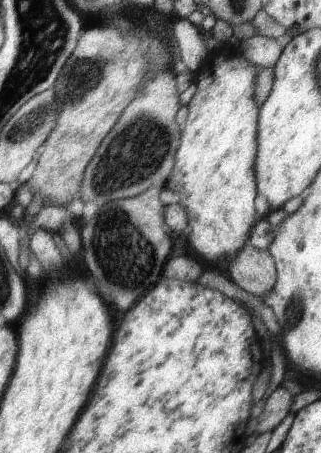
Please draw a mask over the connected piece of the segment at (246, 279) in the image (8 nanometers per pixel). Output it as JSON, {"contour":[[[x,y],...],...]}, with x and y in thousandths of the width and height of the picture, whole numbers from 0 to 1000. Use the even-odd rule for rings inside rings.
{"contour":[[[766,536],[735,567],[710,574],[720,620],[748,638],[798,656],[816,656],[822,647],[847,642],[863,618],[863,598],[838,550],[810,554]]]}

